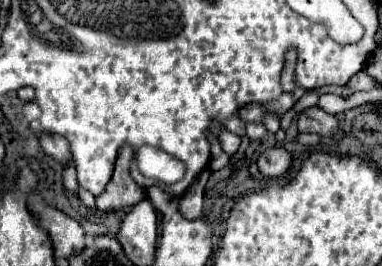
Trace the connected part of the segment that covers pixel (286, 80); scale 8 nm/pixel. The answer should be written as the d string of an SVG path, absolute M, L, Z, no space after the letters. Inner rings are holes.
M288 50L286 52L286 64L284 64L284 70L282 70L282 88L284 88L284 92L292 92L292 90L298 88L294 70L296 70L296 52Z

